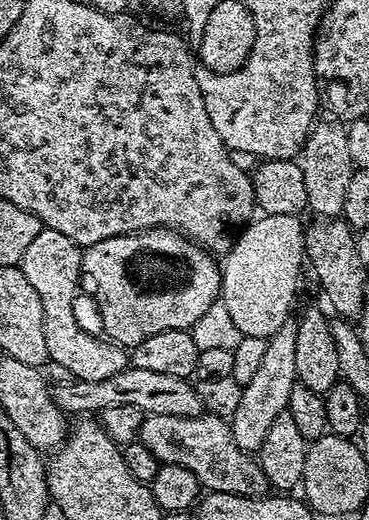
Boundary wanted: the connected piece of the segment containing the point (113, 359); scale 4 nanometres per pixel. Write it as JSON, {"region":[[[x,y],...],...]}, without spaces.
{"region":[[[44,229],[25,249],[22,269],[29,277],[29,285],[37,289],[43,310],[45,345],[50,362],[64,367],[68,376],[85,382],[104,381],[105,378],[121,373],[128,366],[129,355],[118,343],[108,341],[98,334],[90,335],[79,327],[75,320],[75,291],[77,295],[77,276],[83,264],[83,251],[65,233]]]}

